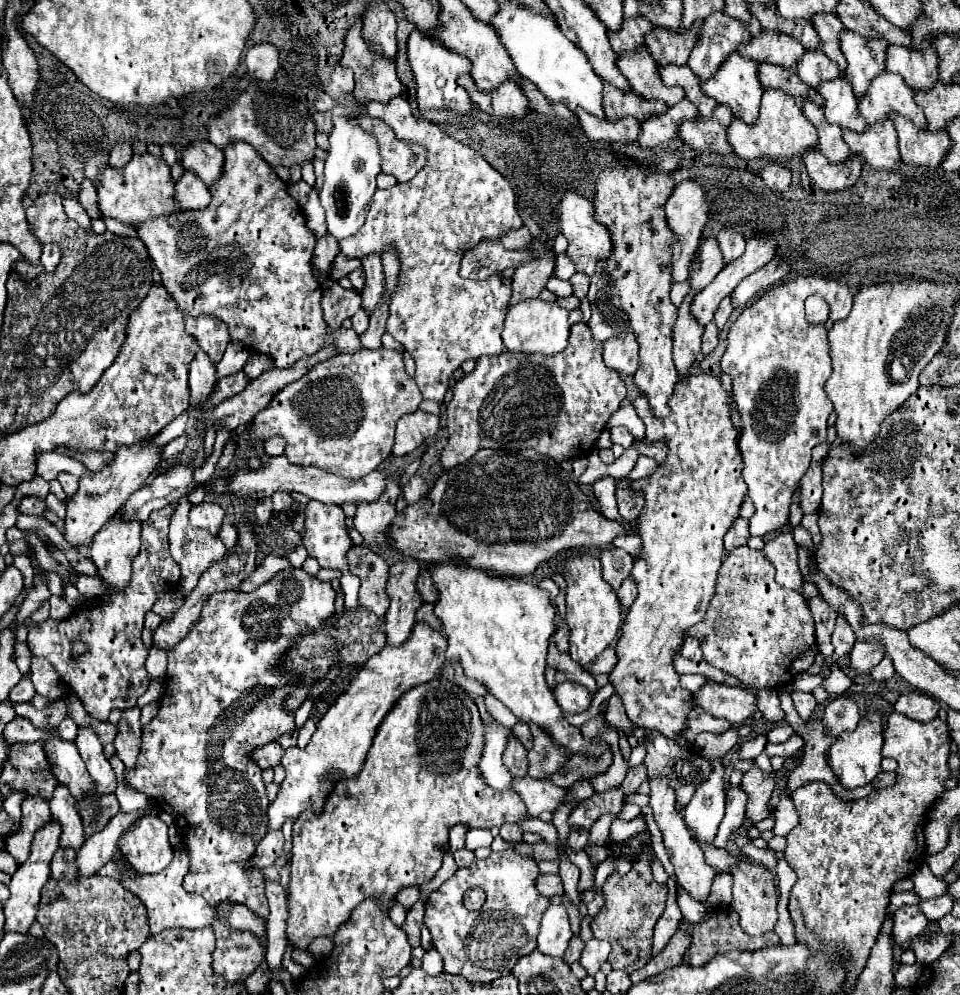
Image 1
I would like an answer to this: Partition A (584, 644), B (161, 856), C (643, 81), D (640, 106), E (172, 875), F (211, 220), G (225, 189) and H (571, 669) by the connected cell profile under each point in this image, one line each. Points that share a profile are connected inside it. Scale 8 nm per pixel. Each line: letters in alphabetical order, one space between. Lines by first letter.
A
B
C
D
E
F G
H

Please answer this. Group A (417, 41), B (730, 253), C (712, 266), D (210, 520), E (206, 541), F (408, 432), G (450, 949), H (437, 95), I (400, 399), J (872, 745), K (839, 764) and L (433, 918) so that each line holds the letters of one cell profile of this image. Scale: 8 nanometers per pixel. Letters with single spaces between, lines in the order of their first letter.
A H
B
C
D
E
F
G L
I
J K

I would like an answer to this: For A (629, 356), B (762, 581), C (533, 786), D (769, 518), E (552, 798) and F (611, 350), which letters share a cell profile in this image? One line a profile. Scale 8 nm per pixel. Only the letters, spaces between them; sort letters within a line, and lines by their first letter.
A F
B
C E
D

